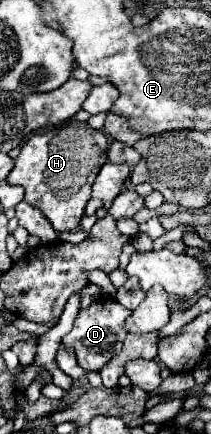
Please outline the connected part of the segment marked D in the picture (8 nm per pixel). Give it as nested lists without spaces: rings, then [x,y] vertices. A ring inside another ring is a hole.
[[[101,298],[99,302],[91,304],[87,310],[79,312],[73,330],[63,338],[63,344],[75,346],[77,364],[81,368],[85,368],[85,370],[103,368],[103,364],[107,364],[107,360],[111,360],[111,356],[115,356],[115,352],[119,352],[119,348],[123,346],[123,338],[127,336],[123,322],[129,314],[131,314],[131,310],[121,306],[117,300]]]

